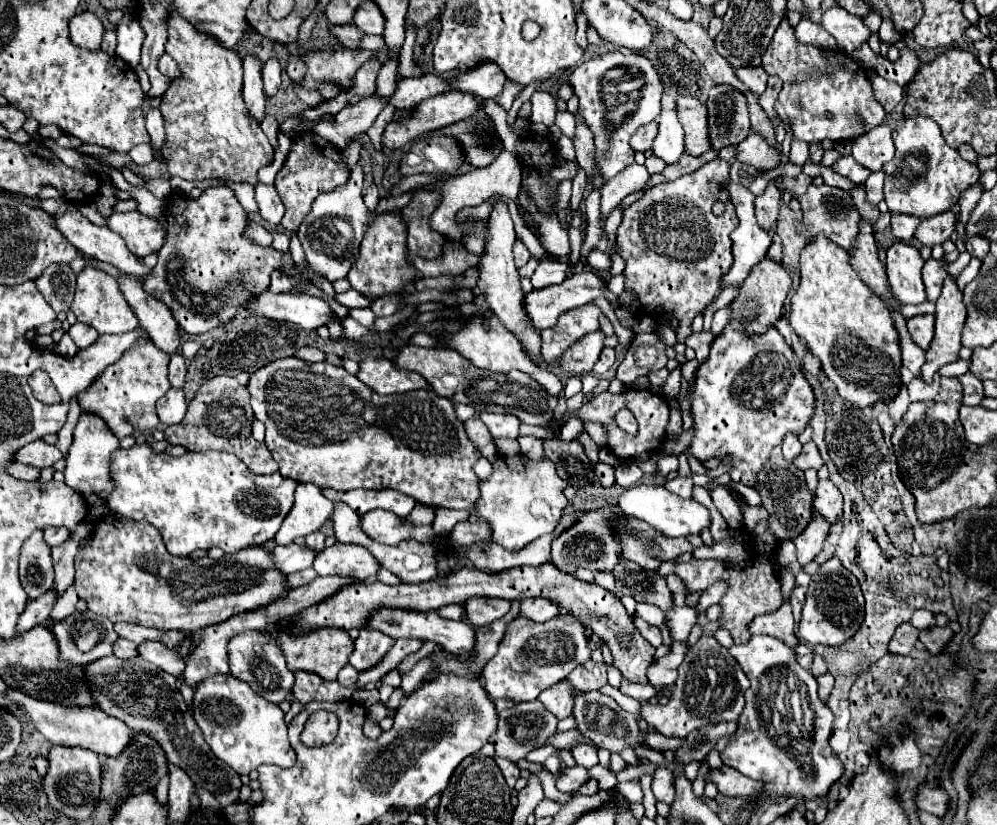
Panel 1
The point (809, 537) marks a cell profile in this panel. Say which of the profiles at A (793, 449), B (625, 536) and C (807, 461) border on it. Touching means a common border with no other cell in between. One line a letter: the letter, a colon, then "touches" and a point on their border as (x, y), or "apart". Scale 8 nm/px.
A: apart
B: apart
C: apart

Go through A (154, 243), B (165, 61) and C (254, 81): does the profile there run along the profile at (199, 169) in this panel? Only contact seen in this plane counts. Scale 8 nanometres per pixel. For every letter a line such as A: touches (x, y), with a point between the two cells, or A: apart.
A: apart
B: touches (176, 63)
C: touches (242, 96)

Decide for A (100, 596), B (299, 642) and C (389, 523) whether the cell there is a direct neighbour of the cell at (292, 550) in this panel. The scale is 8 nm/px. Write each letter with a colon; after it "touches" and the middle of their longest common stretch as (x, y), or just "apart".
A: touches (274, 564)
B: apart
C: apart

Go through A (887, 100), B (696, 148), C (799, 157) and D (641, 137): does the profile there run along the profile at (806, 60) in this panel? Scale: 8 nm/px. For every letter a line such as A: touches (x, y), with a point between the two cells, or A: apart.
A: touches (874, 96)
B: apart
C: touches (800, 140)
D: apart

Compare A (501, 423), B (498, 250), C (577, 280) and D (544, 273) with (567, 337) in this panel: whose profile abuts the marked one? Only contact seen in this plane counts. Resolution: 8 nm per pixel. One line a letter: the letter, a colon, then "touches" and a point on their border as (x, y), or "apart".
A: apart
B: touches (540, 342)
C: touches (565, 313)
D: apart

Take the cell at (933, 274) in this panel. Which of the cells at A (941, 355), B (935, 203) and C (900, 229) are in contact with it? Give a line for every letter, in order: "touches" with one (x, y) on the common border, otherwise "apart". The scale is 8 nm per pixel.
A: touches (941, 288)
B: apart
C: apart

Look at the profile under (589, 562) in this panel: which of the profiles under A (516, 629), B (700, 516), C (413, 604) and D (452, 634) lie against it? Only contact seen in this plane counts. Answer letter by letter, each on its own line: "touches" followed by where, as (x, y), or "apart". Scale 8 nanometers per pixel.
A: apart
B: touches (620, 508)
C: touches (560, 570)
D: apart

